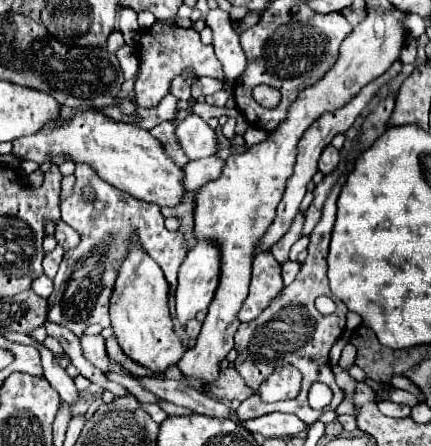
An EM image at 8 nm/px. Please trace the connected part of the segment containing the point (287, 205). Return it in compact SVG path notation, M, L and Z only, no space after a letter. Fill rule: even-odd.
M396 61L396 63L388 69L386 75L382 75L382 77L378 77L376 81L368 83L368 87L364 87L364 89L362 89L362 91L360 91L360 93L358 93L348 105L344 105L344 107L338 109L338 111L324 113L324 115L322 115L318 121L314 121L312 127L304 133L304 137L302 137L300 143L298 143L298 159L296 159L296 165L294 165L294 173L292 173L292 175L288 177L288 181L286 181L284 195L282 195L282 199L280 199L280 203L278 203L278 207L276 207L276 217L274 217L274 221L270 223L268 233L264 233L262 239L260 239L260 243L256 245L256 249L254 249L254 257L256 257L260 251L270 251L272 245L276 245L276 243L288 233L288 229L290 229L290 225L292 225L292 221L294 221L294 217L296 217L296 213L298 213L300 201L302 201L302 197L306 195L308 183L312 181L314 173L318 171L318 159L320 159L320 153L324 151L324 147L326 147L326 145L328 145L338 133L346 133L346 131L352 127L354 119L360 115L360 111L366 107L366 103L372 99L372 95L374 95L374 93L386 83L386 81L390 81L392 77L396 77L398 71L400 71L400 67L402 67L402 63Z

